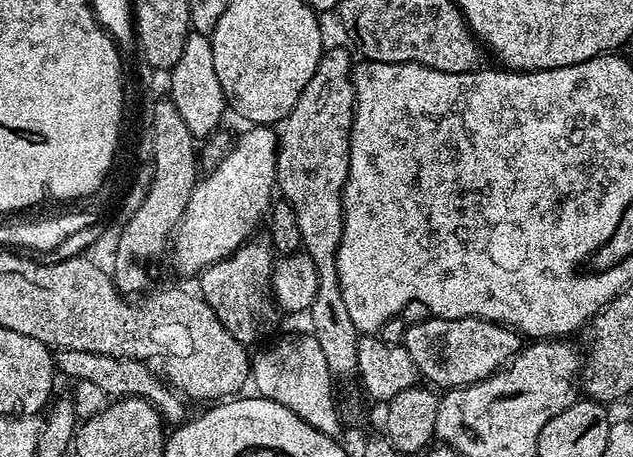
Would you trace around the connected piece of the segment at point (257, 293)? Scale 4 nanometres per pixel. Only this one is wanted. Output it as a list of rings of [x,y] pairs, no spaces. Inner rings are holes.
[[[257,235],[241,245],[231,256],[200,274],[198,290],[215,311],[227,331],[246,345],[252,345],[269,329],[277,307],[272,296],[275,250],[268,236]],[[262,236],[262,237],[261,237]]]

